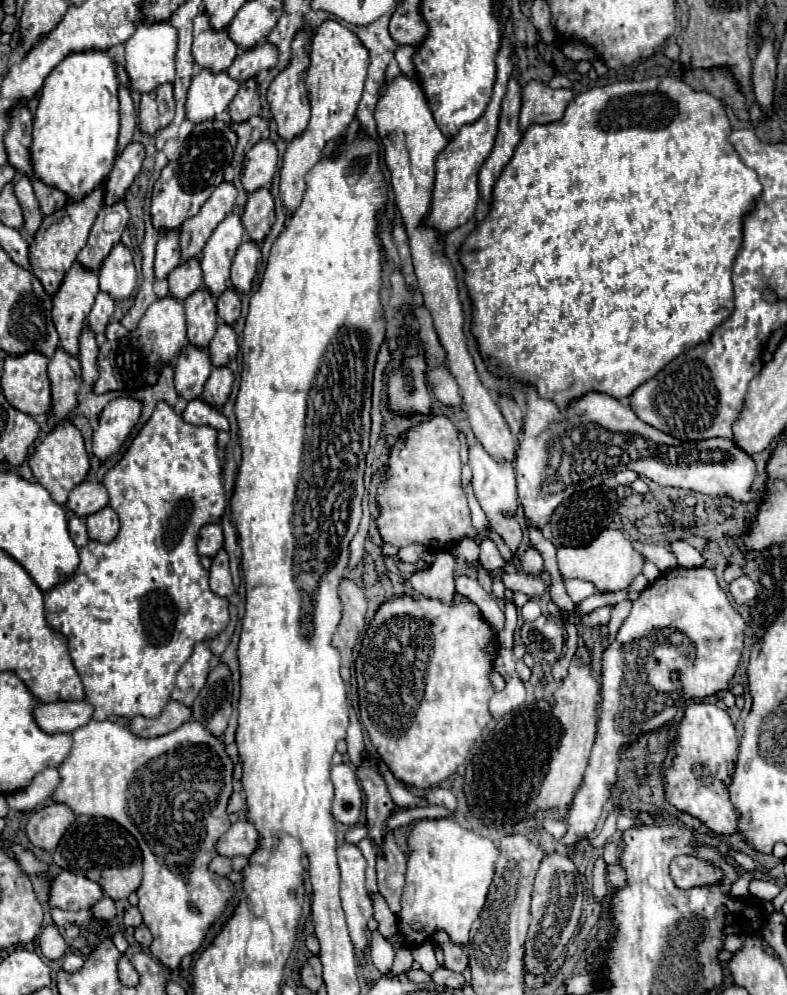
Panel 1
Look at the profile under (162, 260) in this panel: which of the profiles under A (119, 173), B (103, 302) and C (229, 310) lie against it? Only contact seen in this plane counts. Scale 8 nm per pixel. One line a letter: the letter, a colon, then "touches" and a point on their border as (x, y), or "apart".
A: apart
B: apart
C: apart

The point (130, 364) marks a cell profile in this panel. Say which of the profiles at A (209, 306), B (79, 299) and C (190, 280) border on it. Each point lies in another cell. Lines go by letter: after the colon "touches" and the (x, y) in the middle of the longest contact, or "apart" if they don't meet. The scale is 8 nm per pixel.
A: touches (185, 323)
B: apart
C: touches (175, 298)

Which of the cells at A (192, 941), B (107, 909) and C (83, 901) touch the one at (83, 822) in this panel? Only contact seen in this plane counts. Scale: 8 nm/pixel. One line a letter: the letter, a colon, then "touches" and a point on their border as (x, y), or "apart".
A: touches (129, 832)
B: touches (110, 897)
C: touches (86, 877)

